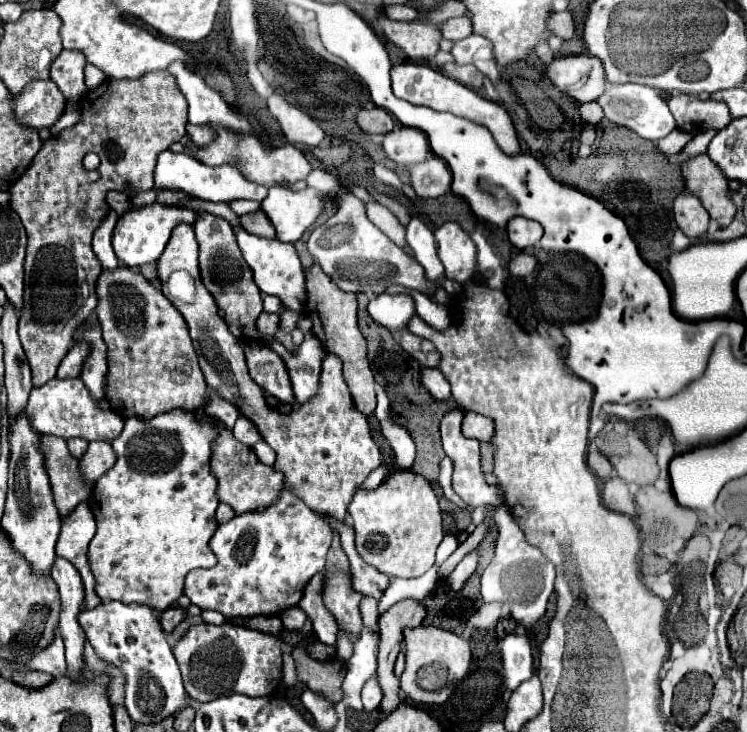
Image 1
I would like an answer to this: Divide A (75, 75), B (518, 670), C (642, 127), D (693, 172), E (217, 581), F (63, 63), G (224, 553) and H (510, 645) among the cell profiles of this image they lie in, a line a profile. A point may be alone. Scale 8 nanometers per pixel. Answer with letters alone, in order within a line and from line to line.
A F
B H
C
D
E G

